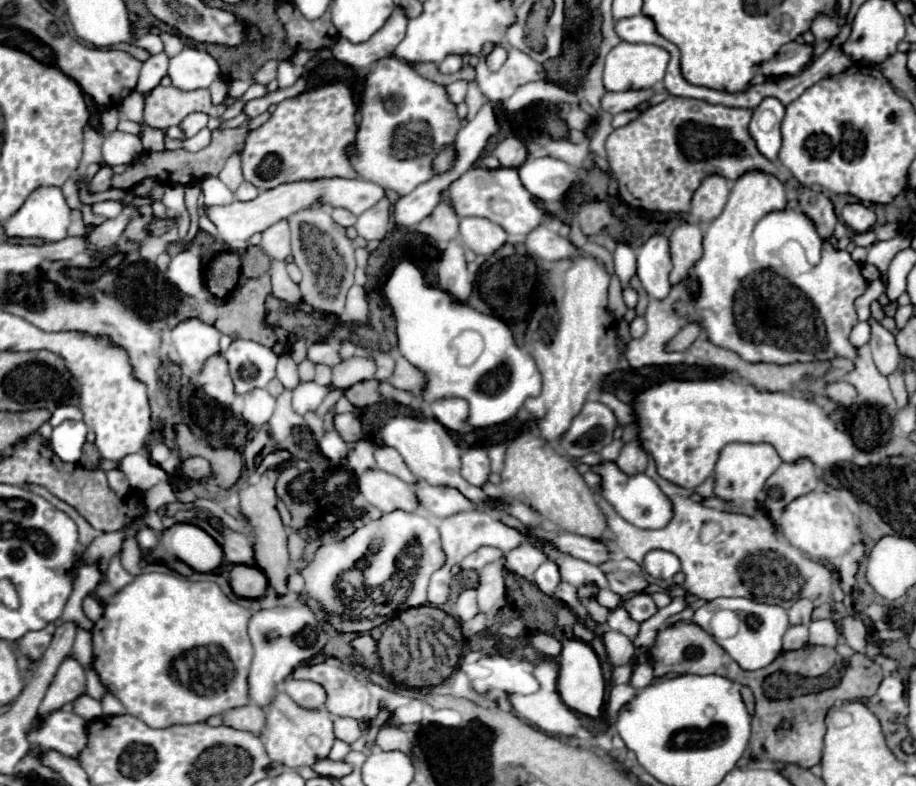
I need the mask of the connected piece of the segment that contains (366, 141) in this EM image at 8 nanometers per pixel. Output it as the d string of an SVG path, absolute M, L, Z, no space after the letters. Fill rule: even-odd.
M394 56L376 62L376 70L366 76L364 90L376 90L380 98L372 100L384 102L368 102L370 98L362 98L362 120L356 140L346 148L346 154L360 178L404 196L434 176L434 156L442 146L454 142L460 130L456 106L448 102L444 86L422 78L408 62Z

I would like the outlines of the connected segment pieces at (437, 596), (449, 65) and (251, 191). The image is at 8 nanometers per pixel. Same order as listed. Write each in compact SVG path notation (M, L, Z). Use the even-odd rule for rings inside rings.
M446 566L438 572L432 574L432 582L430 582L430 590L428 590L428 602L436 608L440 608L446 598L448 598L448 582L450 582L452 574L446 572Z
M448 56L446 60L440 62L438 68L440 68L442 74L454 74L454 72L458 72L462 68L462 58L460 56Z
M242 182L240 188L234 192L234 196L236 196L236 200L252 200L252 198L258 196L258 192L260 192L260 190L258 190L254 184Z

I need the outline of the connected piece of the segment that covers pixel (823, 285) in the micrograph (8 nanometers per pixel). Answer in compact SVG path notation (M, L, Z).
M748 170L734 184L724 212L712 220L704 230L704 254L696 262L692 276L699 283L699 292L688 296L689 304L700 314L700 322L708 332L708 340L716 346L734 350L740 358L748 362L812 362L830 360L836 356L854 358L856 350L848 342L850 330L858 324L854 300L866 290L866 280L860 276L860 264L856 264L848 252L836 250L830 242L824 242L822 260L818 266L808 264L806 252L796 240L786 242L778 256L782 266L764 268L754 258L754 224L772 210L782 210L786 206L784 184L768 172Z

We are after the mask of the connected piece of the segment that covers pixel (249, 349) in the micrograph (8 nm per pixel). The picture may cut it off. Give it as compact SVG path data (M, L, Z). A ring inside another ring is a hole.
M234 340L230 344L224 356L230 364L236 395L248 394L254 388L264 388L268 392L268 382L275 376L275 369L268 371L271 353L266 346L252 340Z

